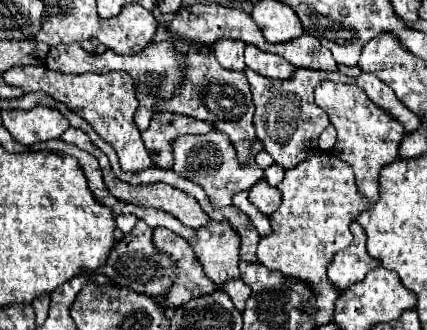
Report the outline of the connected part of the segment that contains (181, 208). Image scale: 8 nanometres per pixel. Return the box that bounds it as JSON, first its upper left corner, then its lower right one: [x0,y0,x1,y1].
[62,128,208,228]

